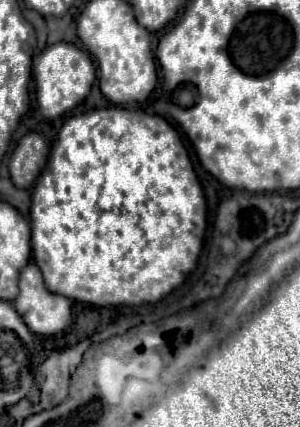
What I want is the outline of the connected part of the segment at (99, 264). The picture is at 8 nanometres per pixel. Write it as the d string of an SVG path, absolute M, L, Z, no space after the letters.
M119 106L73 115L59 130L47 168L49 184L33 188L31 244L51 292L95 306L153 304L183 284L201 252L205 196L177 130L165 118Z

